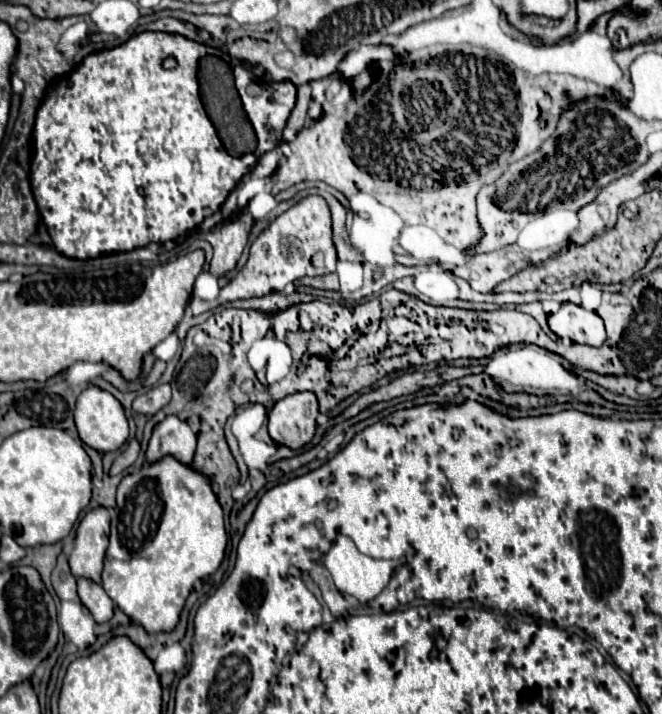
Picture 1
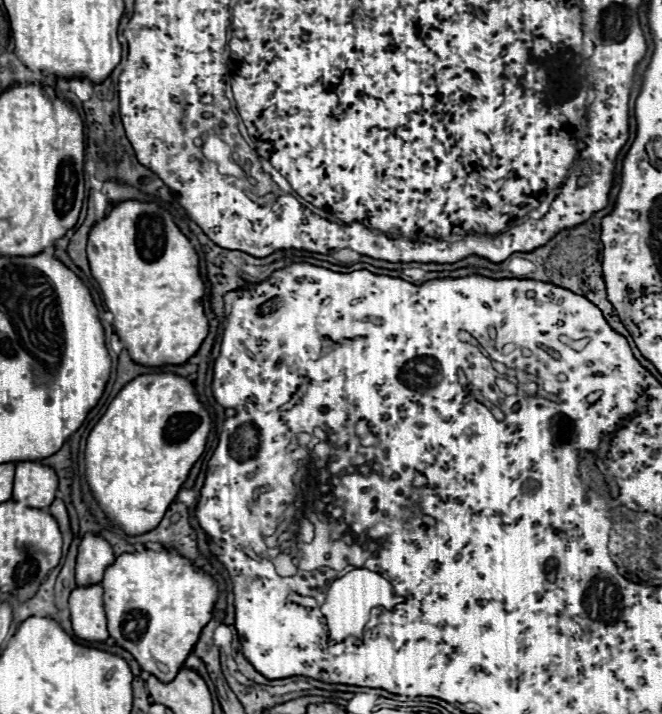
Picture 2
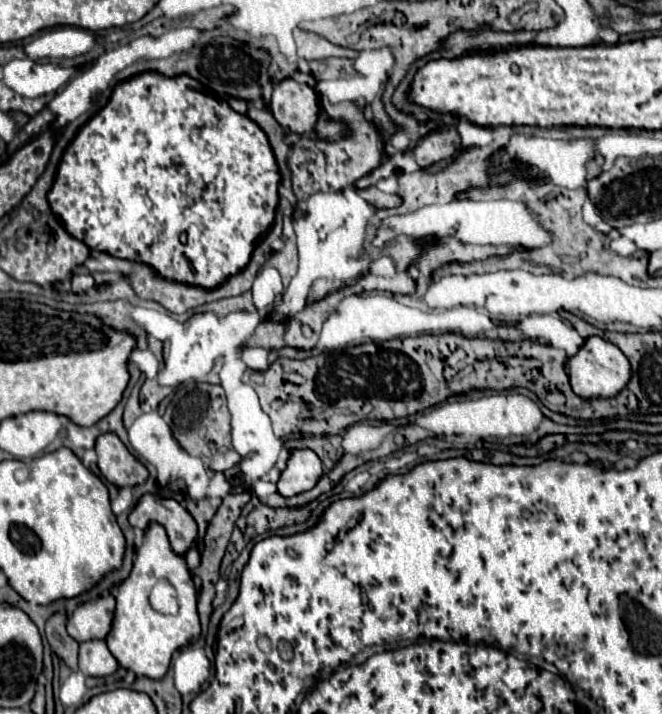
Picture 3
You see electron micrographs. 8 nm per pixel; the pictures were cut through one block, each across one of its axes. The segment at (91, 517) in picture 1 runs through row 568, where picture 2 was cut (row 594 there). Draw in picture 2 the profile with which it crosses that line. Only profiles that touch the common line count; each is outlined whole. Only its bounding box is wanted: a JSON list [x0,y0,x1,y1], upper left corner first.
[70,584,108,642]

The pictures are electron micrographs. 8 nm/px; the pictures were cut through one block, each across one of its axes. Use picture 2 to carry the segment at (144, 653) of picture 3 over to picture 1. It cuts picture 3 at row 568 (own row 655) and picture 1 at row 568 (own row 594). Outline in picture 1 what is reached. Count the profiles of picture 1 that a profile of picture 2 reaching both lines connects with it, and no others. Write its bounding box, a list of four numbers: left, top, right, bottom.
[102,456,228,632]

